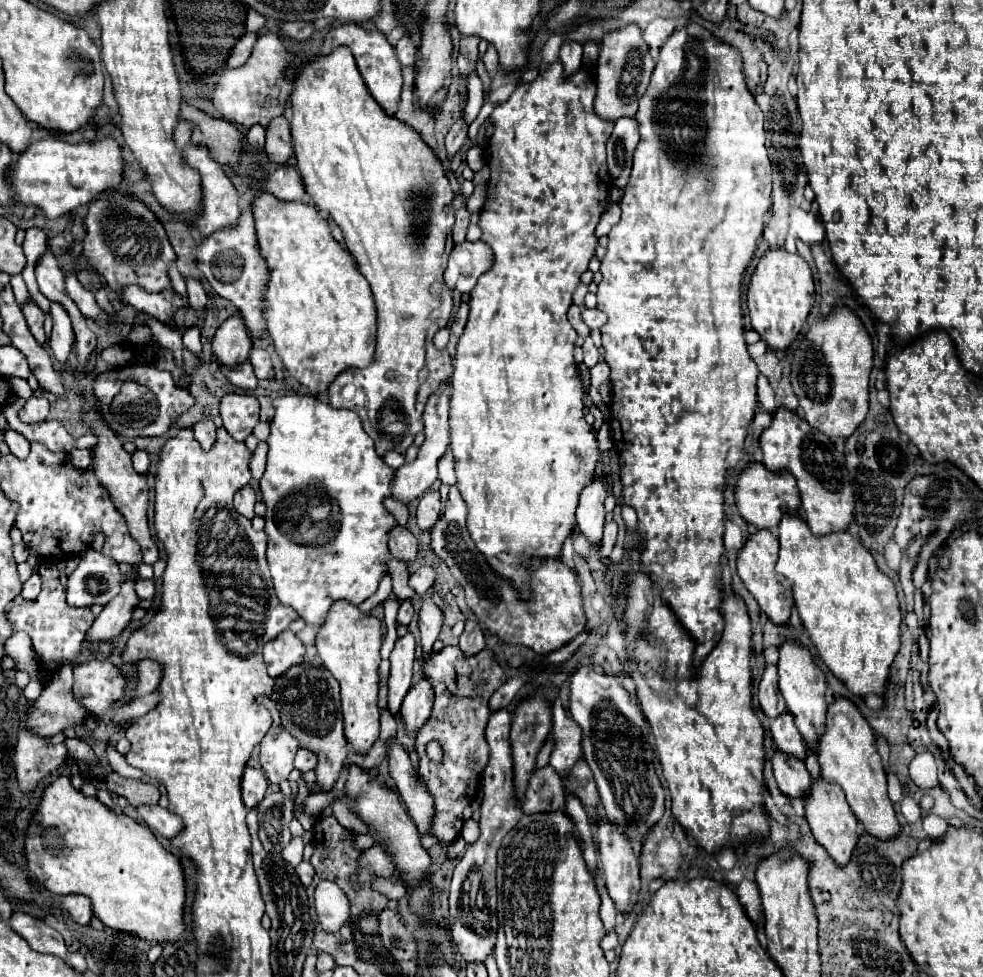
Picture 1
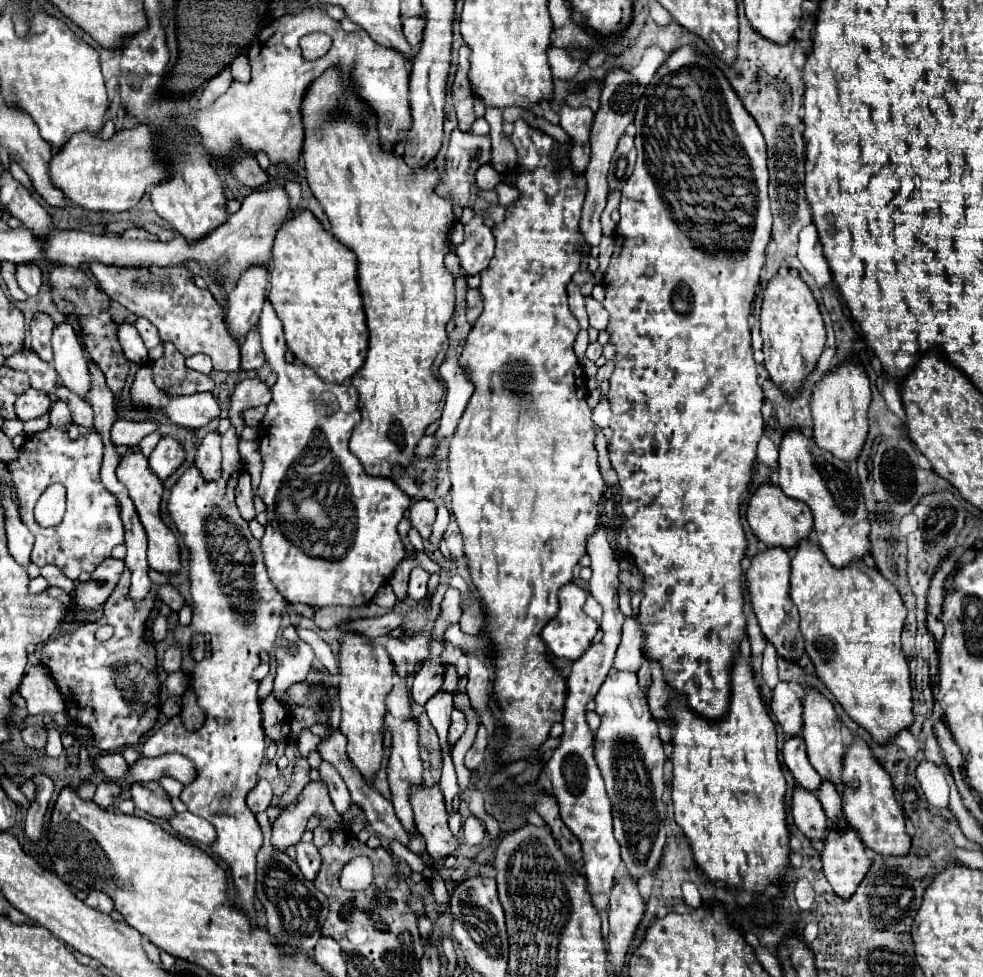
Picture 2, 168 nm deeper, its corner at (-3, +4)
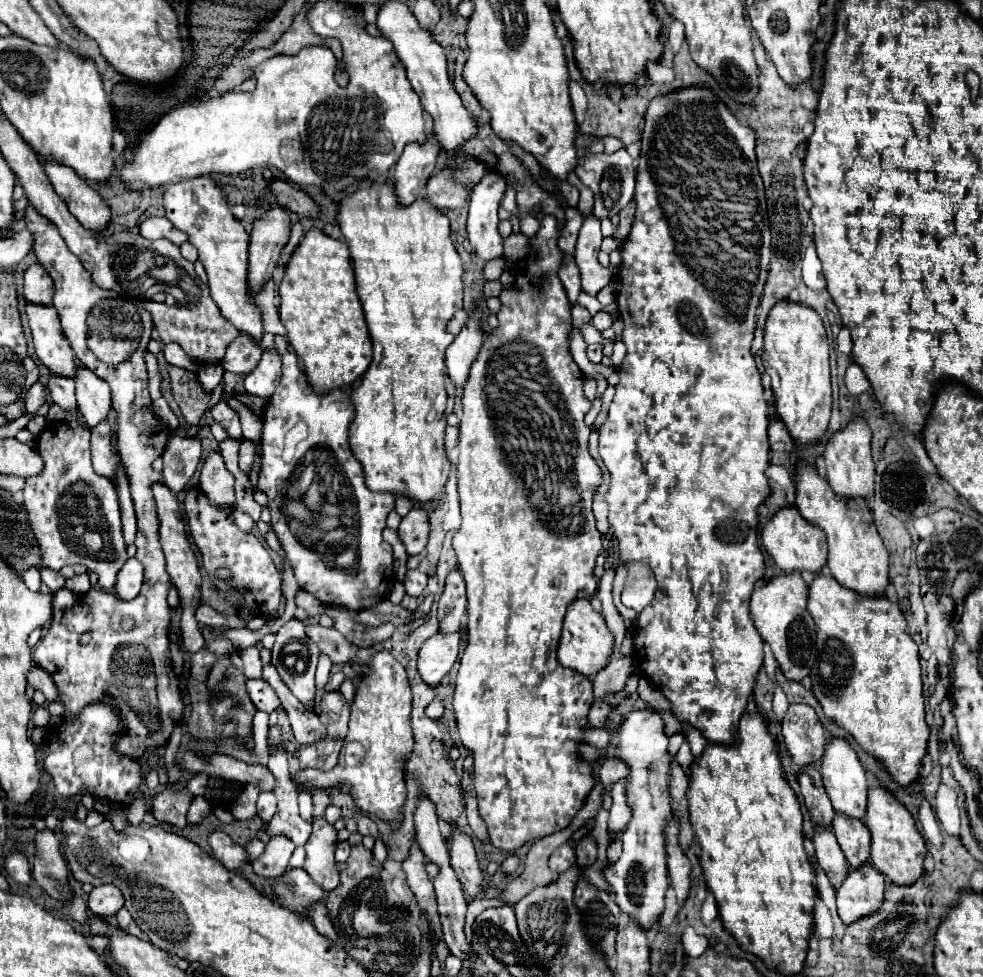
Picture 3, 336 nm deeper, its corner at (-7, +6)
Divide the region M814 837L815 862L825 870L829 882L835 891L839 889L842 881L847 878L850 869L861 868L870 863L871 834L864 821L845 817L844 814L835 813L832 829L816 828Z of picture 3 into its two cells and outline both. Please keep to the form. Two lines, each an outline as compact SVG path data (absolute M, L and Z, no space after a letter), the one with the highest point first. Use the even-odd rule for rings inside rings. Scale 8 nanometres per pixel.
M835 813L832 832L843 850L850 869L861 868L870 863L871 834L864 821Z
M816 828L814 834L812 841L815 844L815 862L825 870L831 886L837 891L842 881L847 878L847 873L850 871L849 863L846 862L843 850L832 829Z

